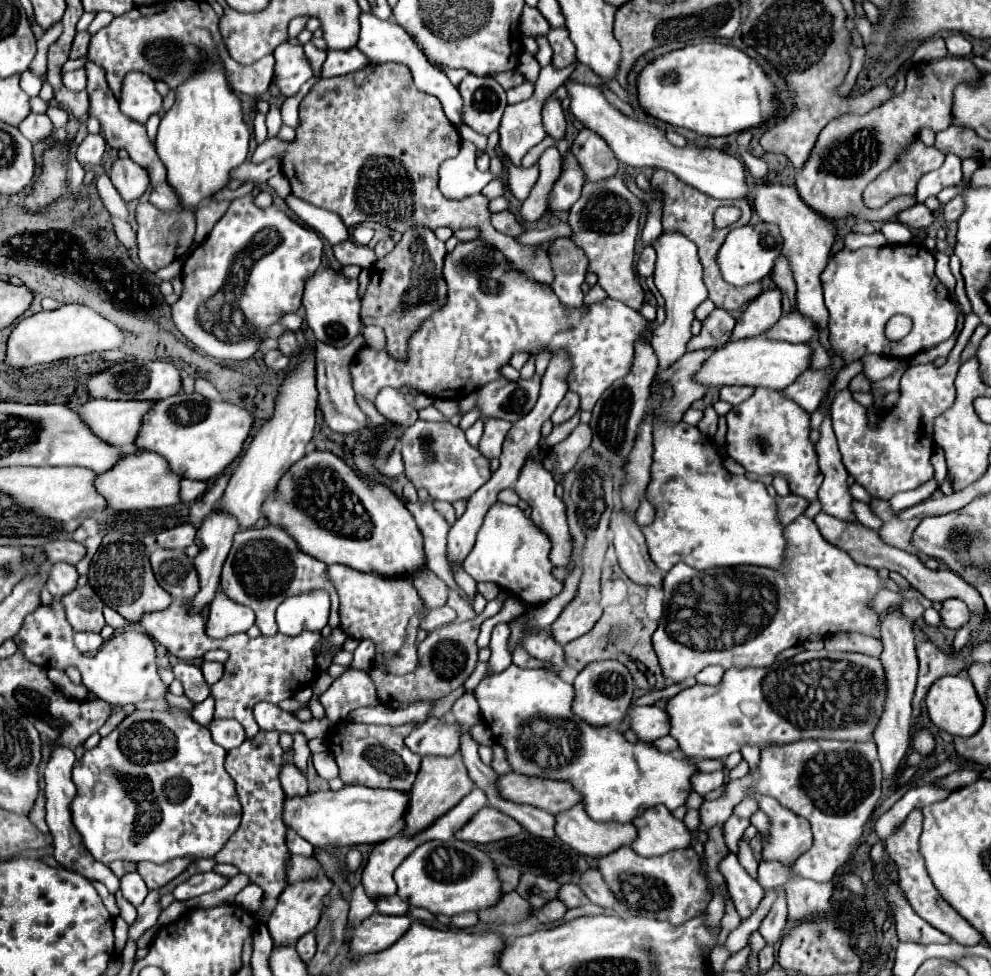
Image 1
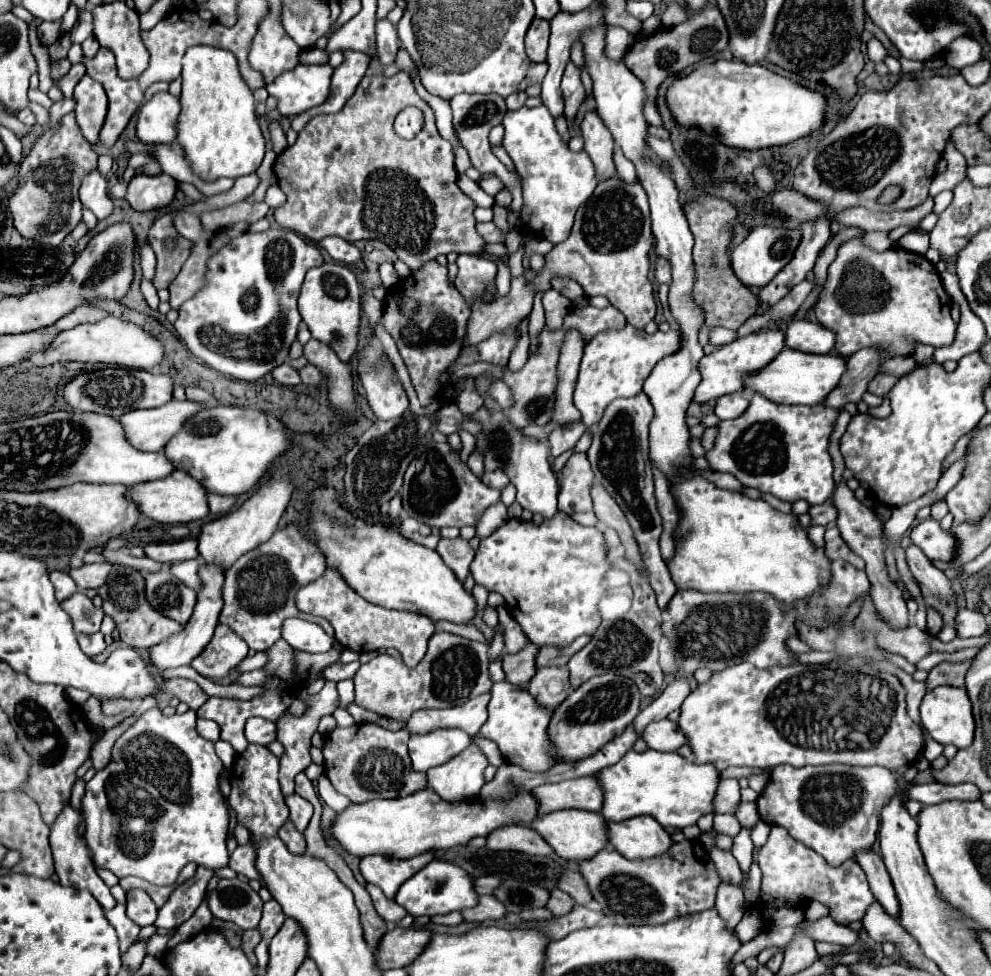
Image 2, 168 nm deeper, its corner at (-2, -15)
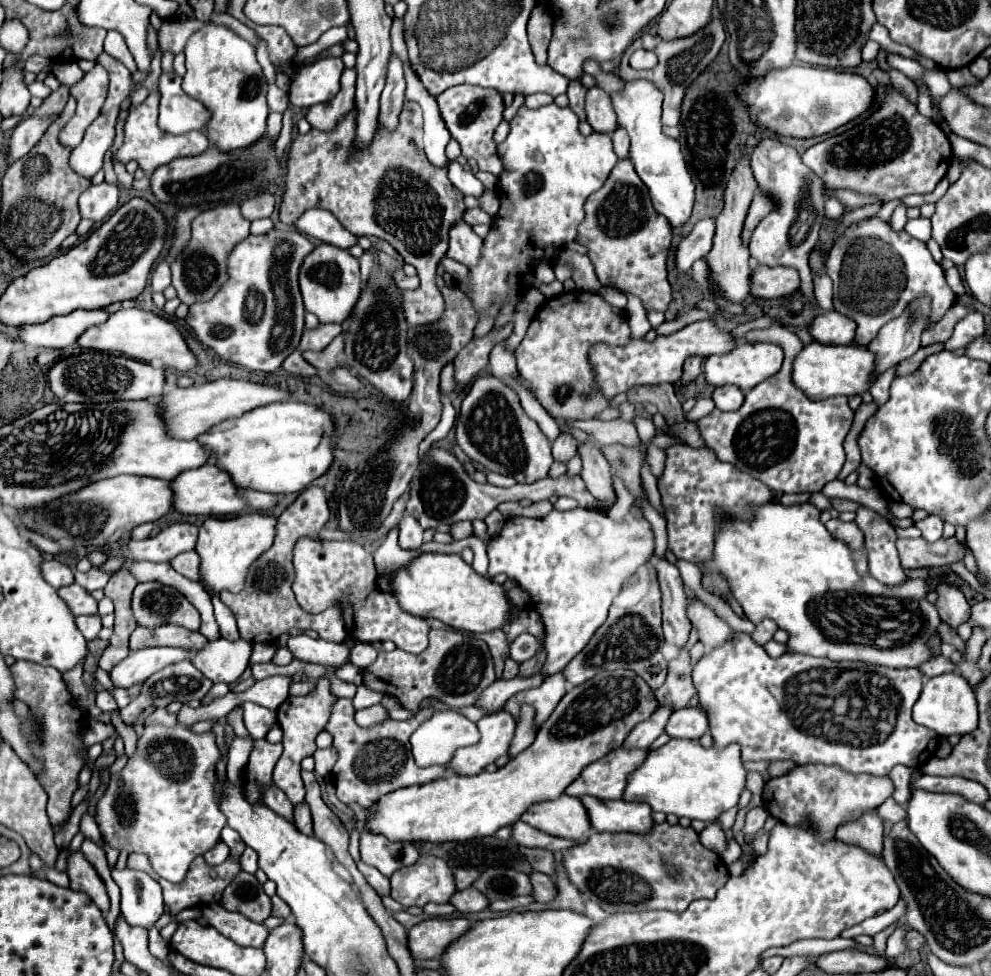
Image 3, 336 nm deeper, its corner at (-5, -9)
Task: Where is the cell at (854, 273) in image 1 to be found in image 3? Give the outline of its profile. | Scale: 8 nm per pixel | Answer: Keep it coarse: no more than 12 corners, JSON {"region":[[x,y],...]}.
{"region":[[879,217],[827,257],[835,311],[869,345],[915,297],[955,303],[927,245]]}

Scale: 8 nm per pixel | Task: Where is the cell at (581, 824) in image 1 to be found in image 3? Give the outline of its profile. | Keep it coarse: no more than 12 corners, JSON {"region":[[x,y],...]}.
{"region":[[565,793],[519,819],[549,835],[585,841],[583,803]]}

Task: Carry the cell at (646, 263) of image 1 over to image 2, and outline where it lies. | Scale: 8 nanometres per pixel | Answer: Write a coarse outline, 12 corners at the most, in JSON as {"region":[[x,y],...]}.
{"region":[[664,259],[656,261],[654,279],[670,283],[670,265]]}

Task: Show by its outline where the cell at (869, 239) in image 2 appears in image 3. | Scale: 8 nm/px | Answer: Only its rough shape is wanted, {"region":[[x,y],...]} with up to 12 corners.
{"region":[[899,205],[889,225],[901,231],[907,223],[907,207]]}

